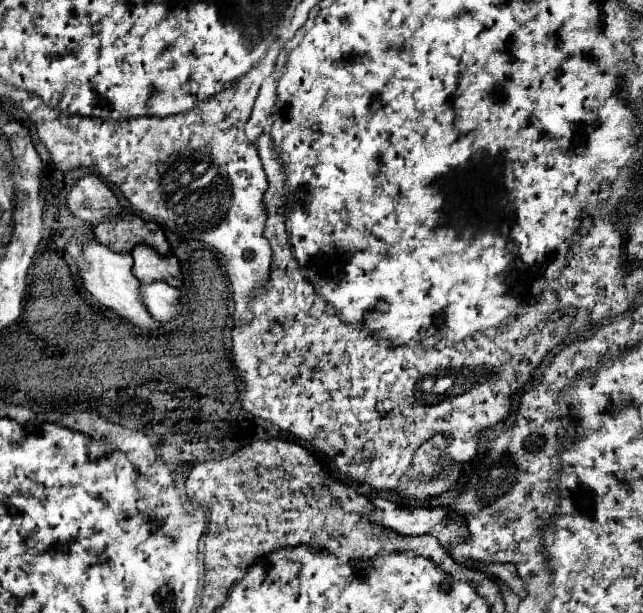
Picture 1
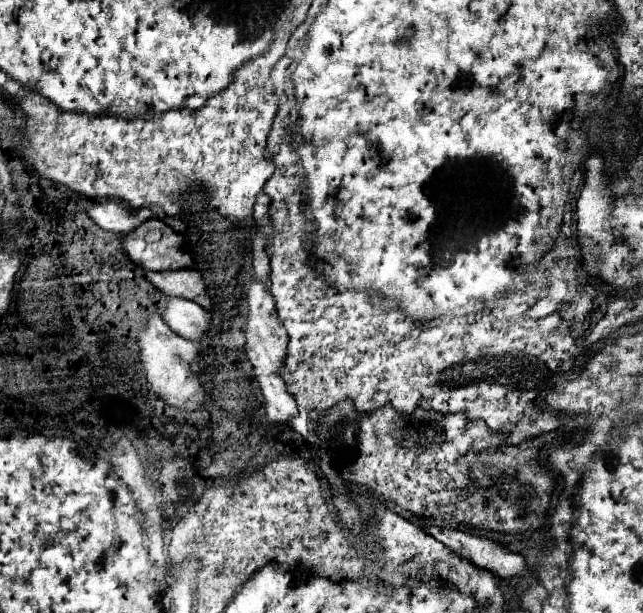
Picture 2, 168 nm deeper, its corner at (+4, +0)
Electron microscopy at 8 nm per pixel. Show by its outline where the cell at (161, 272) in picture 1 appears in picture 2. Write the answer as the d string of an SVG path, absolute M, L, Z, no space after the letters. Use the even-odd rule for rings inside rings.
M184 268L184 270L172 270L172 272L170 270L168 272L146 272L146 276L166 296L194 300L206 310L214 308L214 300L210 298L204 278L198 270Z

